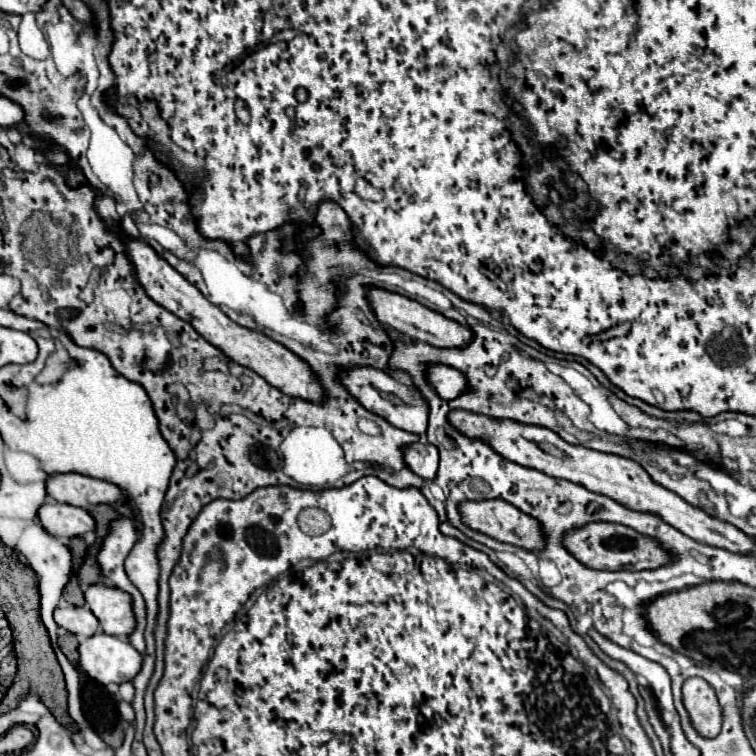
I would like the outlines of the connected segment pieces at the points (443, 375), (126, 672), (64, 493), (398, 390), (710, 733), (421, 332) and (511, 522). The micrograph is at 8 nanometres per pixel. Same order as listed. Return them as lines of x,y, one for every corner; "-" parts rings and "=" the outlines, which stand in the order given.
440,363
428,365
426,381
434,387
434,391
442,399
454,399
456,395
460,395
460,391
464,391
464,375
460,375
460,371
448,365
440,365
=
102,631
84,639
78,653
80,669
102,685
132,681
142,667
142,655
128,641
104,635
=
78,473
50,475
46,481
46,493
58,503
76,505
86,511
94,509
98,503
112,503
122,497
122,491
116,485
=
350,367
350,369
340,369
338,371
340,383
346,387
346,391
370,413
384,417
390,425
424,435
424,427
428,423
428,405
424,403
422,395
416,391
416,387
406,387
392,379
386,371
374,369
374,367
=
690,677
682,685
682,703
690,715
692,727
702,737
716,737
722,727
720,703
716,703
714,689
700,677
=
370,287
368,291
368,303
370,309
374,313
374,317
388,327
396,327
396,331
400,331
402,335
410,337
410,339
420,339
424,343
432,343
436,347
464,347
464,343
468,343
468,339
472,339
472,331
468,331
468,327
446,319
444,315
420,305
414,299
408,299
404,295
380,289
380,287
=
490,499
490,501
464,501
458,505
462,523
468,525
474,531
480,531
488,537
494,537
502,543
512,543
524,549
540,547
540,527
536,527
536,519
530,515
524,515
520,509
512,507
510,503
504,503
500,499

